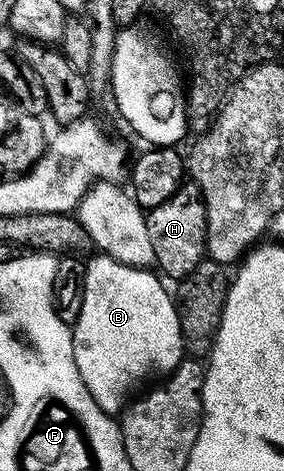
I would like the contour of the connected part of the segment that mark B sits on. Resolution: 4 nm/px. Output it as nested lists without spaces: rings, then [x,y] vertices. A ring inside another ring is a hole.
[[[97,255],[93,262],[90,260],[86,264],[83,311],[79,311],[77,324],[72,326],[75,367],[79,367],[79,375],[83,375],[83,383],[87,383],[87,391],[91,391],[91,399],[99,403],[104,413],[120,414],[130,400],[129,392],[140,381],[145,381],[148,377],[168,375],[183,360],[186,347],[181,340],[179,315],[174,298],[170,290],[169,293],[165,290],[164,283],[166,284],[156,272],[124,265],[114,257]]]

